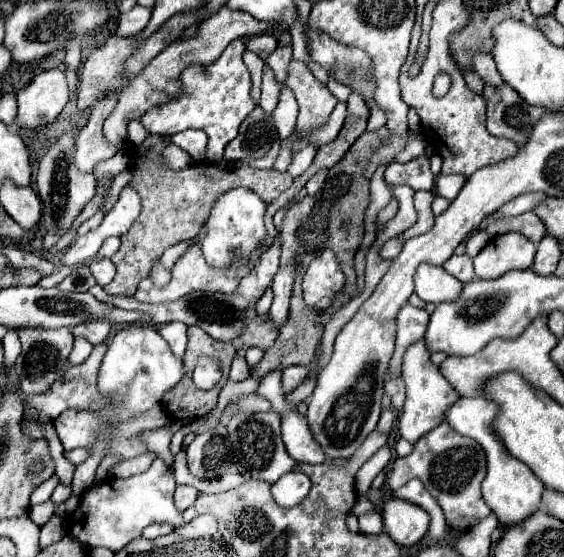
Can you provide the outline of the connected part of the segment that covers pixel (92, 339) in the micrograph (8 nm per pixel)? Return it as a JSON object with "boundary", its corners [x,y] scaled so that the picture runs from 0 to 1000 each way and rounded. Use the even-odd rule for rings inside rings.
{"boundary":[[[174,575],[174,578],[152,578],[152,582],[138,582],[138,585],[131,585],[128,589],[128,600],[131,603],[142,603],[142,607],[152,607],[160,618],[181,618],[188,607],[191,607],[191,600],[195,600],[195,582],[191,578],[181,578],[181,575]]]}

